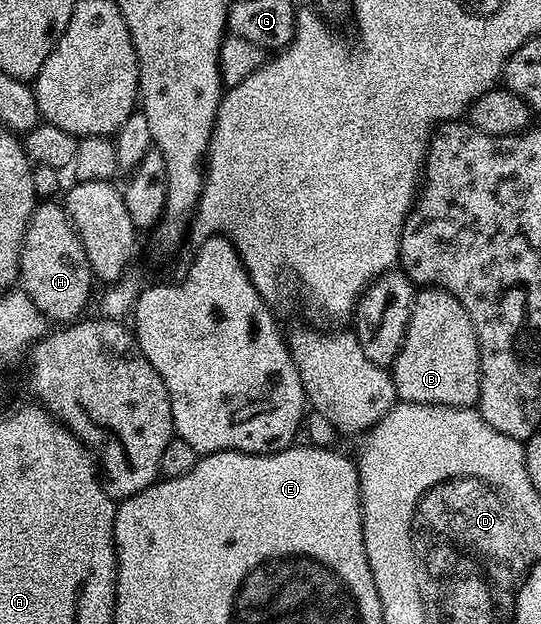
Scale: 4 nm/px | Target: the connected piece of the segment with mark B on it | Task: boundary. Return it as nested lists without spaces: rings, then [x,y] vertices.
[[[440,286],[415,291],[404,343],[390,367],[396,397],[414,404],[475,407],[480,401],[480,345],[462,304]]]

